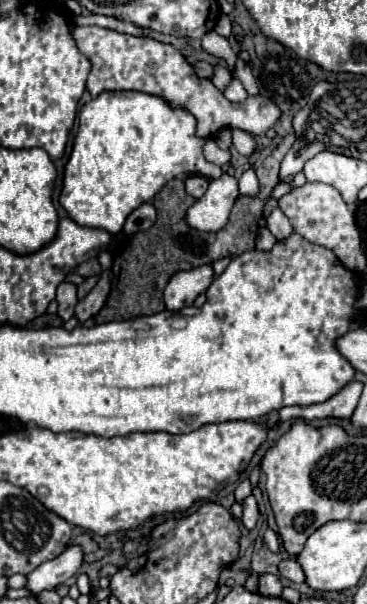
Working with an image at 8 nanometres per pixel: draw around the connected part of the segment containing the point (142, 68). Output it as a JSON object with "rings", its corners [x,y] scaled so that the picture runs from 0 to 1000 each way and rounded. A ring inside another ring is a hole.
{"rings":[[[213,43],[213,46],[202,46],[196,56],[202,56],[202,66],[213,73],[213,83],[251,103],[251,116],[245,116],[240,132],[234,132],[234,146],[245,139],[251,162],[262,162],[278,149],[376,149],[376,152],[441,159],[469,175],[496,175],[496,179],[518,182],[534,192],[534,199],[540,199],[540,225],[550,225],[550,228],[578,225],[599,212],[616,212],[616,209],[654,212],[665,219],[681,219],[687,225],[719,225],[752,205],[752,199],[763,195],[757,175],[747,175],[747,169],[736,169],[730,162],[687,159],[687,162],[670,162],[654,172],[638,172],[638,169],[616,166],[610,156],[572,132],[540,129],[534,119],[523,116],[523,109],[501,99],[501,93],[463,73],[441,73],[441,70],[431,70],[420,63],[365,63],[365,60],[322,56],[311,50],[289,50],[289,46],[272,46],[272,43]]]}

